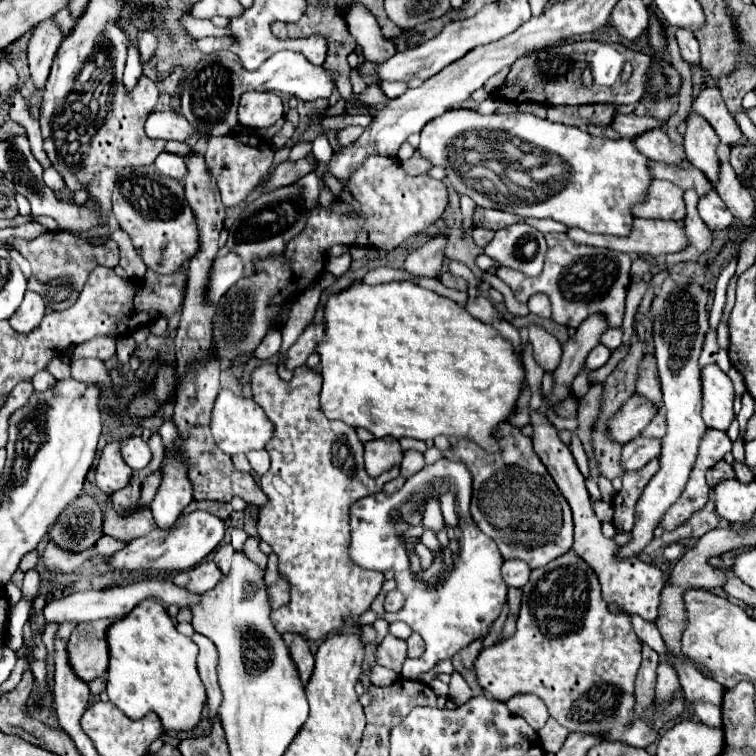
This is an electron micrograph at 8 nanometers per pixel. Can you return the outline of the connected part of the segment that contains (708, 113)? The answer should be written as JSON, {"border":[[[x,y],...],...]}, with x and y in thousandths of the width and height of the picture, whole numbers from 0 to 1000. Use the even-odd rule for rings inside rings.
{"border":[[[933,116],[925,122],[925,127],[917,135],[917,146],[922,151],[927,151],[948,175],[951,185],[962,193],[972,193],[980,188],[983,177],[975,167],[975,161],[970,159],[967,148],[962,146],[951,116]]]}

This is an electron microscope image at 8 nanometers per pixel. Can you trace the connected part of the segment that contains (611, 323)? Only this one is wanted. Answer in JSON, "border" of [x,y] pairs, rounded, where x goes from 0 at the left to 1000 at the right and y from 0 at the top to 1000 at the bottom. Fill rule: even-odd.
{"border":[[[724,310],[724,341],[721,354],[710,368],[700,368],[679,354],[660,354],[657,365],[679,384],[687,399],[697,399],[710,386],[726,392],[731,405],[731,423],[750,434],[763,434],[776,418],[803,418],[803,434],[819,434],[827,415],[827,392],[832,378],[835,339],[824,333],[784,328],[761,323],[750,310]]]}

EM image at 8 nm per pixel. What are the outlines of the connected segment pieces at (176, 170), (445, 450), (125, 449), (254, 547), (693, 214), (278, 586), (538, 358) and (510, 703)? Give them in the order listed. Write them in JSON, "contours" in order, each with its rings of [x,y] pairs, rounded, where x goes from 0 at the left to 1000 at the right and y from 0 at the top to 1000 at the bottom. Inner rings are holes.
{"contours":[[[[213,201],[205,212],[205,220],[213,230],[224,233],[224,235],[231,235],[231,238],[239,238],[245,230],[247,230],[247,220],[245,220],[245,212],[234,204],[224,204],[224,201]]],[[[663,561],[657,566],[657,585],[663,587],[660,601],[636,598],[636,593],[620,582],[597,587],[589,577],[575,579],[575,593],[583,595],[586,606],[612,611],[620,619],[626,630],[623,683],[636,704],[655,714],[663,735],[668,741],[694,741],[702,754],[716,751],[755,728],[755,672],[708,601],[702,579],[676,561]]],[[[165,579],[160,585],[160,601],[168,616],[176,622],[187,622],[200,611],[200,595],[189,579]]],[[[329,712],[329,714],[324,717],[324,730],[327,730],[327,735],[329,735],[335,743],[340,743],[340,746],[345,746],[345,749],[353,746],[353,733],[348,733],[348,730],[343,728],[343,714],[340,714],[340,712]]],[[[909,251],[906,254],[909,288],[906,288],[903,299],[909,304],[909,315],[914,320],[914,328],[906,331],[906,333],[898,333],[898,336],[885,336],[882,339],[882,349],[896,349],[896,347],[906,347],[906,344],[922,344],[940,325],[943,307],[925,288],[925,283],[922,283],[922,267],[925,267],[925,262],[914,251]]],[[[369,762],[356,783],[361,783],[361,804],[380,799],[382,796],[382,770],[380,770],[380,765]]],[[[700,429],[697,437],[700,437],[700,452],[705,458],[708,479],[721,492],[731,492],[742,474],[742,455],[737,452],[734,444],[729,444],[721,434],[716,434],[710,429]]],[[[694,918],[694,921],[681,921],[681,923],[671,926],[668,931],[671,931],[671,937],[673,937],[676,944],[694,950],[694,955],[697,955],[702,963],[708,963],[708,966],[718,963],[721,955],[724,955],[724,950],[726,950],[718,926],[710,923],[710,921],[700,921],[700,918]]]]}

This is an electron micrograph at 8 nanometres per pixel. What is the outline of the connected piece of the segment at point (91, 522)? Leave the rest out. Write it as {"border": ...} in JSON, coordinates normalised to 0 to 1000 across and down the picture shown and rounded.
{"border":[[[107,653],[99,659],[65,701],[65,714],[89,730],[110,730],[134,709],[136,672],[120,653]]]}

